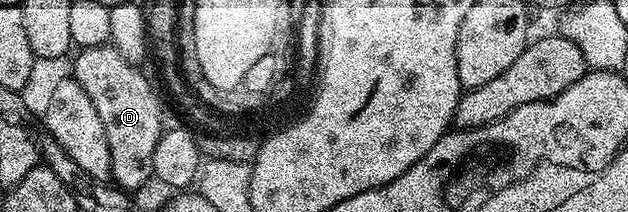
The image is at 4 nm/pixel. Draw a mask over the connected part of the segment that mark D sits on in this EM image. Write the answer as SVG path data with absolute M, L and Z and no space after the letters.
M103 44L97 48L82 48L75 53L71 75L90 94L98 118L106 130L106 143L110 145L112 163L111 183L133 194L147 180L153 179L154 148L165 128L162 124L162 103L152 84L117 48Z

